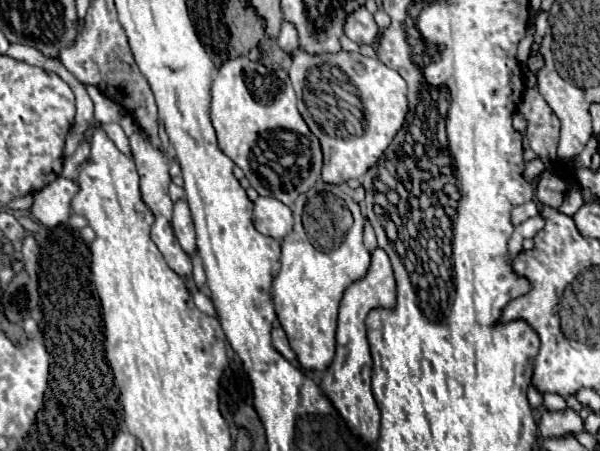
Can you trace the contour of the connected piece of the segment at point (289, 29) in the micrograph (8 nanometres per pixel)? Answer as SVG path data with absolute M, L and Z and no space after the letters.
M283 21L283 27L281 27L281 33L277 37L277 43L281 49L285 51L295 51L299 47L299 37L297 37L297 29L293 23L289 21Z

